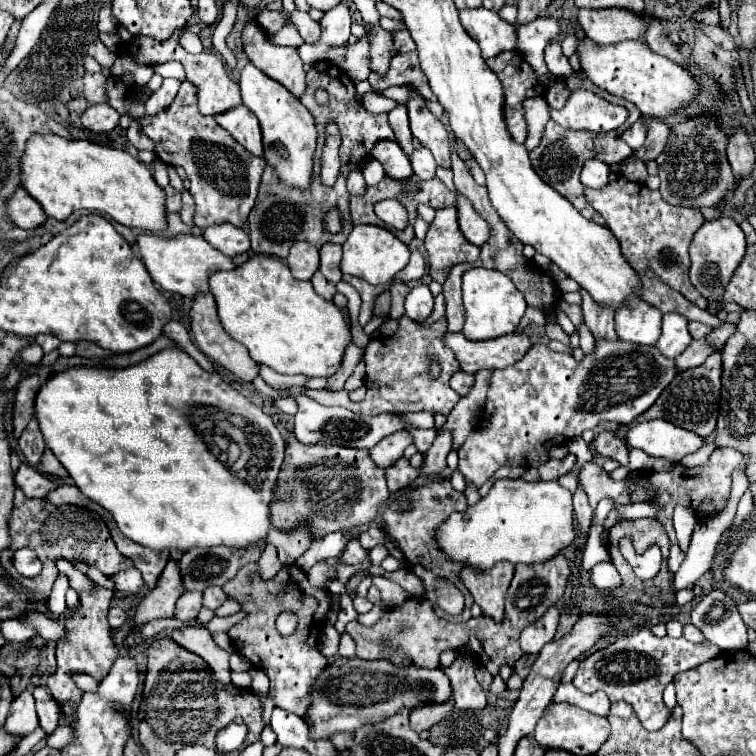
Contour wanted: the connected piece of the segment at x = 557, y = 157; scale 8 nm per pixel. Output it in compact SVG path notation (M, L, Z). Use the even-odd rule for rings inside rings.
M628 102L624 106L630 112L628 122L624 126L620 126L620 130L610 130L608 134L588 134L588 132L564 130L562 126L556 126L556 122L550 120L546 124L540 144L530 152L530 162L532 162L532 168L536 170L536 174L548 186L552 186L556 192L560 192L566 200L570 200L584 218L594 220L596 224L604 224L604 218L600 214L596 214L596 210L592 210L592 206L588 206L588 202L584 198L584 186L580 184L580 170L586 160L602 160L606 164L620 164L620 162L624 162L624 158L628 158L628 154L632 154L632 148L620 140L620 134L624 132L624 128L632 126L642 114L640 114L640 110L636 110L636 106L632 106Z

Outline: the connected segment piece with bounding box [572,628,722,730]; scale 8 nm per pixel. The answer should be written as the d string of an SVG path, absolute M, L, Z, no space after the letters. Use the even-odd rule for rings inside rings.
M642 628L640 632L624 636L614 644L596 650L588 658L584 658L578 666L572 684L586 694L604 690L612 702L616 700L628 702L630 706L634 706L634 712L646 730L660 730L670 716L670 710L666 710L662 702L664 688L672 682L672 678L680 670L696 668L720 656L720 652L722 650L718 646L712 646L708 640L702 644L692 644L684 638L670 638L670 636L658 638L650 632L650 628Z

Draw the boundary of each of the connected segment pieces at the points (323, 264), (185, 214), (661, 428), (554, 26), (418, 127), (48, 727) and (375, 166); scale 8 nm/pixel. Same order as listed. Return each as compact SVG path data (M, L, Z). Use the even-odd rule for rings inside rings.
M328 242L320 248L320 272L332 284L338 284L342 280L342 272L338 268L340 258L342 258L342 246L340 244L330 244Z
M182 190L182 210L180 210L180 218L192 226L192 214L194 214L194 198L190 196L188 190Z
M666 420L630 424L626 430L626 442L632 448L640 448L652 456L662 456L674 462L680 462L684 454L694 452L704 444L698 434L678 428Z
M538 18L534 22L518 26L516 50L536 70L540 84L544 84L546 88L552 84L554 76L544 64L544 48L558 36L558 32L560 24L556 18Z
M412 94L412 98L406 104L408 114L410 114L410 128L412 134L426 144L426 148L434 154L436 164L442 168L450 168L452 160L450 160L450 134L444 128L444 124L440 120L436 120L428 108L424 106L420 94Z
M34 688L32 694L36 698L36 710L38 710L38 718L40 718L40 728L44 728L46 734L52 734L58 728L60 708L58 708L56 700L50 698L46 688Z
M370 160L362 166L362 174L366 178L366 184L368 186L376 186L382 178L384 178L384 170L382 170L382 164L378 160Z

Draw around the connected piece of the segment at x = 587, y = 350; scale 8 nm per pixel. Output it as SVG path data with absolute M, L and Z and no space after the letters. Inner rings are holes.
M584 324L580 326L578 334L580 334L580 348L582 348L584 356L592 356L592 354L594 354L594 346L596 346L596 340L594 340L594 336L588 332L588 328L586 328Z

